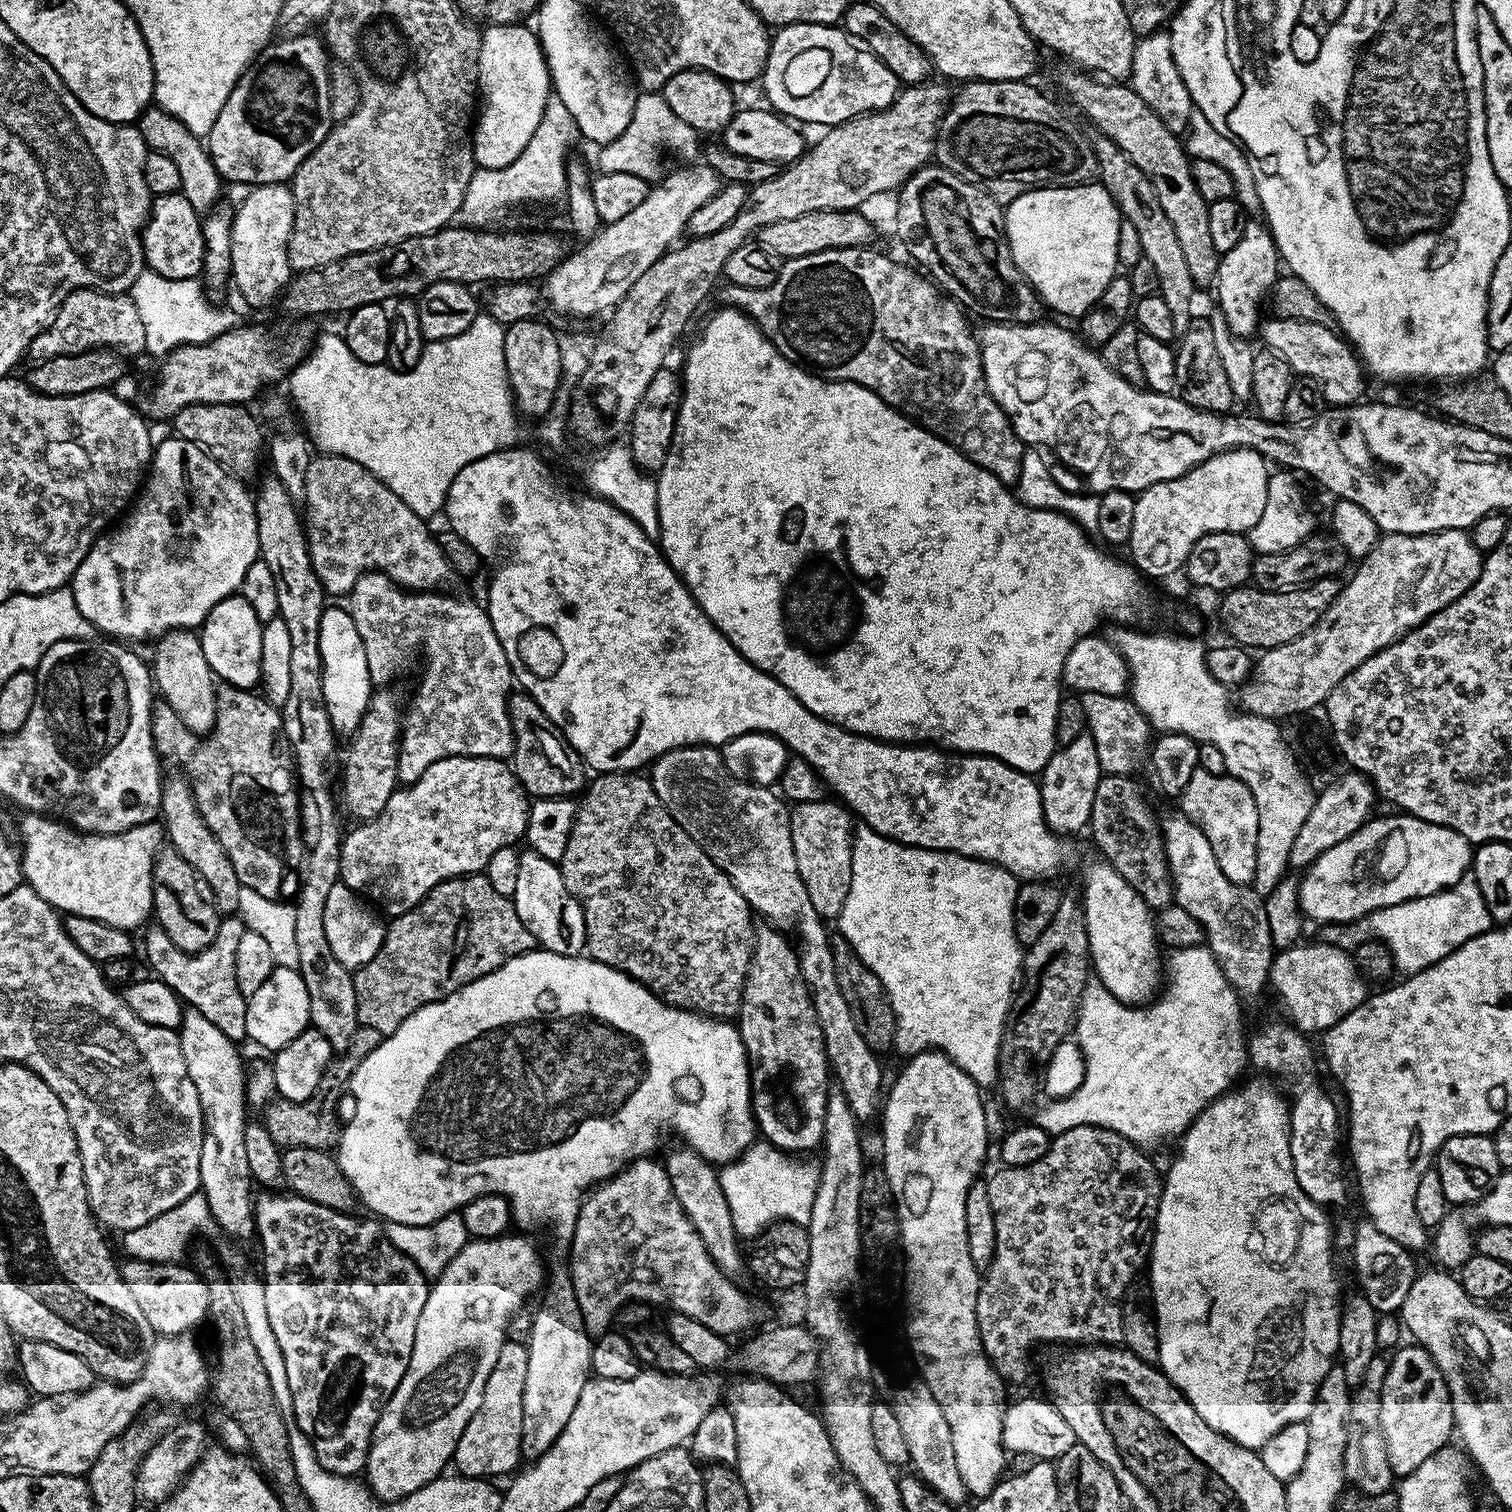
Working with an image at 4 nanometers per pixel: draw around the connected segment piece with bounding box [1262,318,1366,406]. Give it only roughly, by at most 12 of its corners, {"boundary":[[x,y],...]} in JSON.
{"boundary":[[1271,319],[1265,345],[1329,405],[1363,397],[1366,372],[1327,324]]}

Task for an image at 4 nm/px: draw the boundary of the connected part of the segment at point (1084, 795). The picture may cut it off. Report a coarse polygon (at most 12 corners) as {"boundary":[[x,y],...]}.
{"boundary":[[1087,734],[1039,773],[1048,829],[1075,837],[1092,823],[1102,773]]}

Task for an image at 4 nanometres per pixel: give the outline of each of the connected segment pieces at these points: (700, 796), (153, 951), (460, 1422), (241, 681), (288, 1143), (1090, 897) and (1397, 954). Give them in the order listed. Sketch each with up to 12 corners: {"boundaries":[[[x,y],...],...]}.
{"boundaries":[[[721,749],[662,754],[674,822],[753,913],[796,931],[831,1073],[857,1121],[881,1057],[838,986],[798,874],[789,805]],[[225,915],[201,952],[178,950],[159,926],[142,956],[155,979],[247,1041],[248,1001],[234,972],[239,915]],[[524,1236],[469,1239],[429,1287],[374,1426],[391,1502],[453,1463],[512,1316],[546,1280]],[[230,595],[198,629],[223,683],[261,683],[262,632],[244,596]],[[357,1027],[340,1072],[330,1066],[299,1104],[276,1098],[262,1123],[279,1149],[337,1147],[336,1095],[380,1045]],[[1112,869],[1082,891],[1090,964],[1124,1004],[1162,984],[1154,912]],[[1476,880],[1379,908],[1323,939],[1381,940],[1397,969],[1434,966],[1492,927]]]}

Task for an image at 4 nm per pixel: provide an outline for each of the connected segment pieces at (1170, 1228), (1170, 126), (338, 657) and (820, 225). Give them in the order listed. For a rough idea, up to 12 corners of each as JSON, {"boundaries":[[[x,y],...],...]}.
{"boundaries":[[[1271,1079],[1200,1111],[1150,1253],[1160,1371],[1260,1449],[1338,1356],[1334,1224]],[[1167,31],[1137,43],[1130,86],[1162,118],[1187,133],[1194,105]],[[325,607],[318,642],[332,729],[352,736],[374,693],[347,607]],[[863,211],[770,222],[755,243],[781,261],[871,245]]]}

